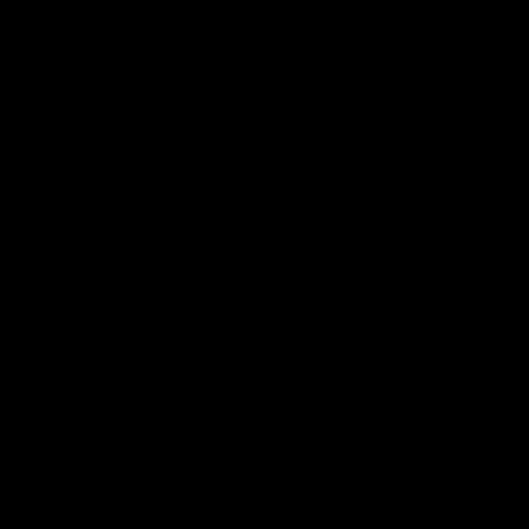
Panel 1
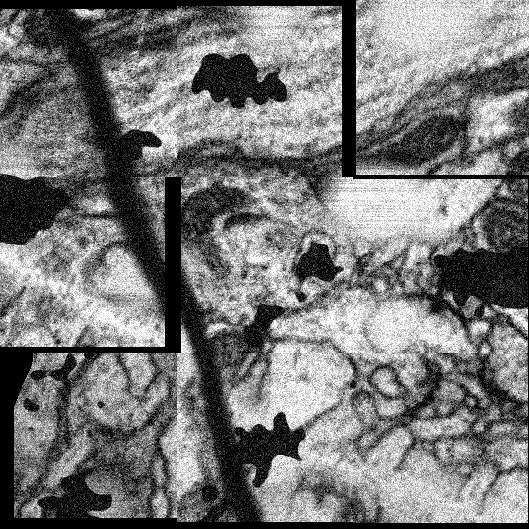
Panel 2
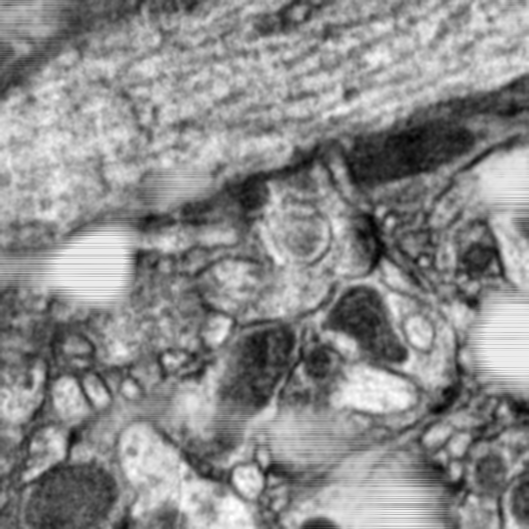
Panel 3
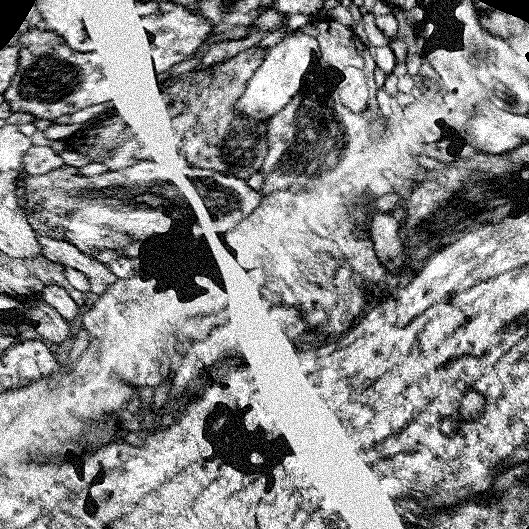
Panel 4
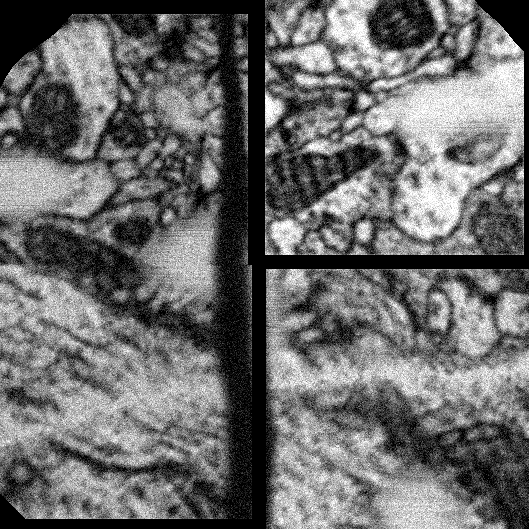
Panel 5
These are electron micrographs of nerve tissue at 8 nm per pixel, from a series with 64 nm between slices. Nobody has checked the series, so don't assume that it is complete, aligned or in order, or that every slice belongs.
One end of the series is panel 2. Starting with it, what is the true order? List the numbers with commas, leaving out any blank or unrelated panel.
2, 5, 3, 4

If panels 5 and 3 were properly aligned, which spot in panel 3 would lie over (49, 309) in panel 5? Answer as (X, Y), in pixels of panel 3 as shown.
(383, 81)

